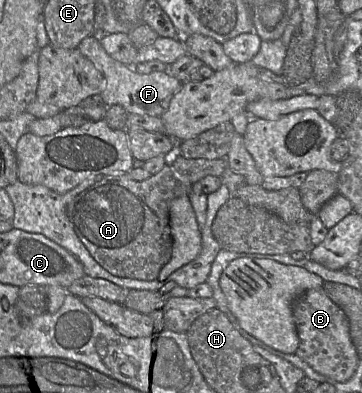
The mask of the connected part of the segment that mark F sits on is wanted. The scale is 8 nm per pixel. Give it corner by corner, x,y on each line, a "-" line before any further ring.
89,36
78,45
78,50
92,61
103,73
105,84
100,97
106,106
121,105
128,114
161,117
169,108
174,94
181,83
167,71
155,71
149,74
138,73
133,67
113,59
102,47
100,37

